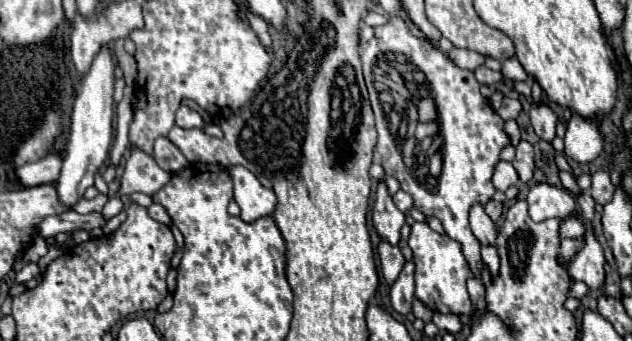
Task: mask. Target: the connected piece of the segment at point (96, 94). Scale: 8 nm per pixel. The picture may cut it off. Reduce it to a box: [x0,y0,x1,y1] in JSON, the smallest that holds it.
[57,45,115,209]

